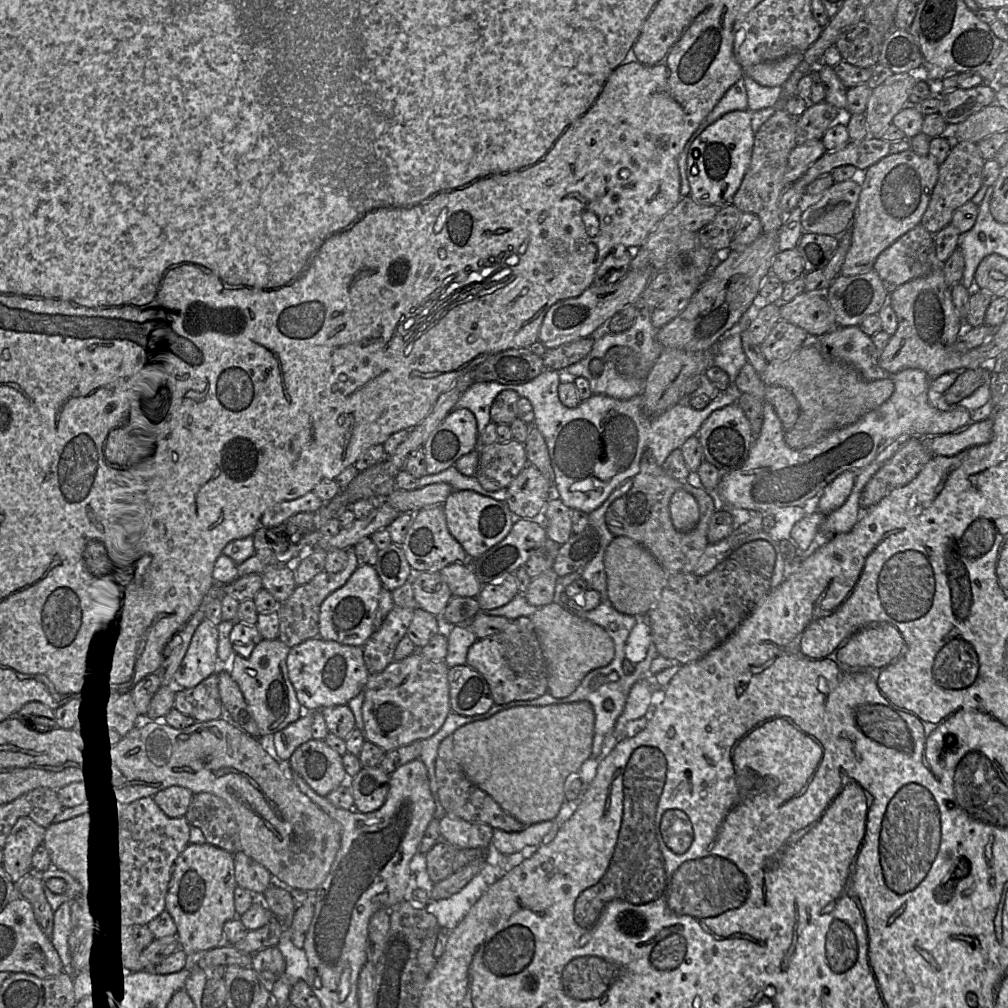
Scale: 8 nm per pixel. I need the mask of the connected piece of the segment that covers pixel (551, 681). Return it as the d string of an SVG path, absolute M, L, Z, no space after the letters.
M552 602L530 616L547 664L548 692L555 698L571 695L592 670L607 666L615 655L612 638L601 626Z

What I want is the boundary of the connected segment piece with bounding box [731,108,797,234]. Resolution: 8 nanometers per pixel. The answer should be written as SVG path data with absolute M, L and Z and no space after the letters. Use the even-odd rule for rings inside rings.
M776 108L775 113L754 133L750 165L731 201L731 204L743 213L752 213L759 217L762 224L762 234L778 233L782 226L779 200L781 195L791 186L785 186L784 174L789 155L797 146L796 121L797 117L791 116L784 108Z

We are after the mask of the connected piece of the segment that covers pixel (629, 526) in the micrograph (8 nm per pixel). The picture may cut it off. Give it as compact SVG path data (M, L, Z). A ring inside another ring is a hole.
M651 451L643 453L640 470L632 478L633 485L623 496L608 507L605 522L614 537L625 536L646 548L668 573L692 573L708 547L708 527L713 514L719 508L716 493L705 488L695 488L689 481L678 481L668 476L657 465ZM683 490L690 493L699 505L699 522L690 532L678 532L673 526L670 515L670 501L673 494Z

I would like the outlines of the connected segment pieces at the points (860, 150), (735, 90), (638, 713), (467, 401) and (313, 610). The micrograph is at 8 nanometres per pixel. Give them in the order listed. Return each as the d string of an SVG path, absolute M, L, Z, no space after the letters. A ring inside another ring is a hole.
M868 136L860 141L849 141L844 147L826 151L802 175L806 185L820 176L831 174L832 170L852 165L858 169L866 170L883 157L911 149L910 139L900 141L886 141L879 137Z
M744 74L735 84L733 84L722 96L719 102L715 105L713 110L700 123L699 127L692 134L695 139L707 126L715 122L724 114L735 110L747 110L748 100L744 83Z
M644 678L637 681L629 691L623 712L618 717L611 734L618 742L626 738L625 731L630 722L645 716L651 705L654 688Z
M474 382L459 398L454 410L466 408L476 417L479 435L491 421L490 409L496 396L502 390L509 390L506 385L496 382Z
M348 547L346 552L347 563L341 571L329 573L323 570L314 576L309 582L297 585L293 593L286 600L279 603L277 602L276 611L279 620L279 632L277 639L282 641L289 648L300 644L309 638L318 636L318 621L321 603L329 594L343 586L359 566L354 548Z

